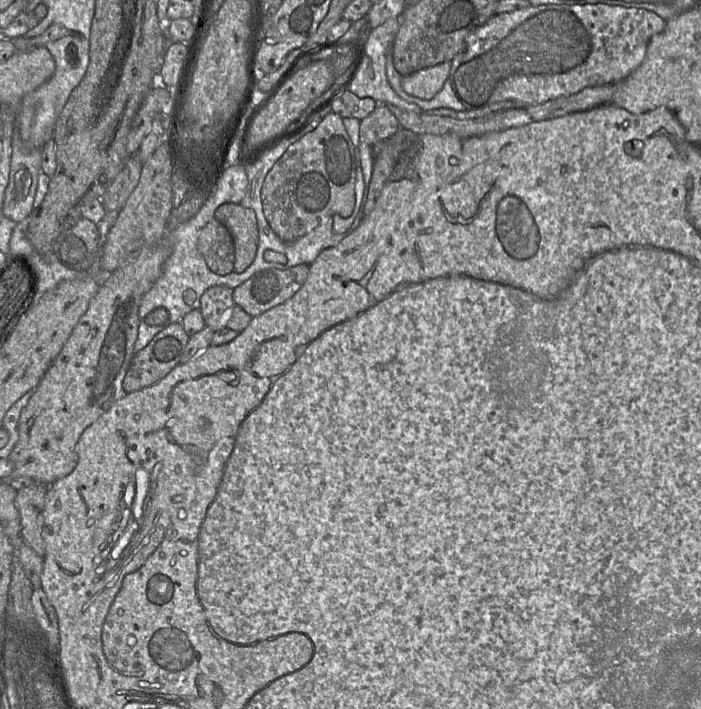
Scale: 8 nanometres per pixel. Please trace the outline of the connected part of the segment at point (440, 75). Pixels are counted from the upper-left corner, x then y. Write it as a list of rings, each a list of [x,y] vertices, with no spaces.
[[[451,62],[421,69],[402,78],[403,90],[411,96],[422,100],[430,100],[441,91],[448,80]]]

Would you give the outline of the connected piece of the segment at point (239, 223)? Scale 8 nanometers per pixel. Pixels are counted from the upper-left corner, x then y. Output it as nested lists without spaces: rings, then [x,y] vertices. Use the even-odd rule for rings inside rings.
[[[226,202],[216,209],[214,217],[232,236],[234,271],[243,272],[254,261],[258,248],[258,224],[254,210],[240,203]]]

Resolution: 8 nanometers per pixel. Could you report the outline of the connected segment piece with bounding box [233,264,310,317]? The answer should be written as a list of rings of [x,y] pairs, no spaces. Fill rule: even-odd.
[[[300,264],[285,270],[270,268],[259,271],[233,289],[234,303],[252,317],[260,315],[293,297],[306,281],[309,268],[310,265]]]

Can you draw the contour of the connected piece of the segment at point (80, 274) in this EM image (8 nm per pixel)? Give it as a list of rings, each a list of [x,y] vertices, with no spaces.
[[[30,215],[17,223],[10,238],[9,254],[15,256],[14,260],[20,262],[32,275],[35,284],[36,298],[42,297],[62,281],[84,278],[88,275],[97,275],[100,286],[105,276],[110,274],[106,272],[88,274],[87,271],[68,269],[58,260],[52,250],[39,253],[27,238],[29,223]]]

